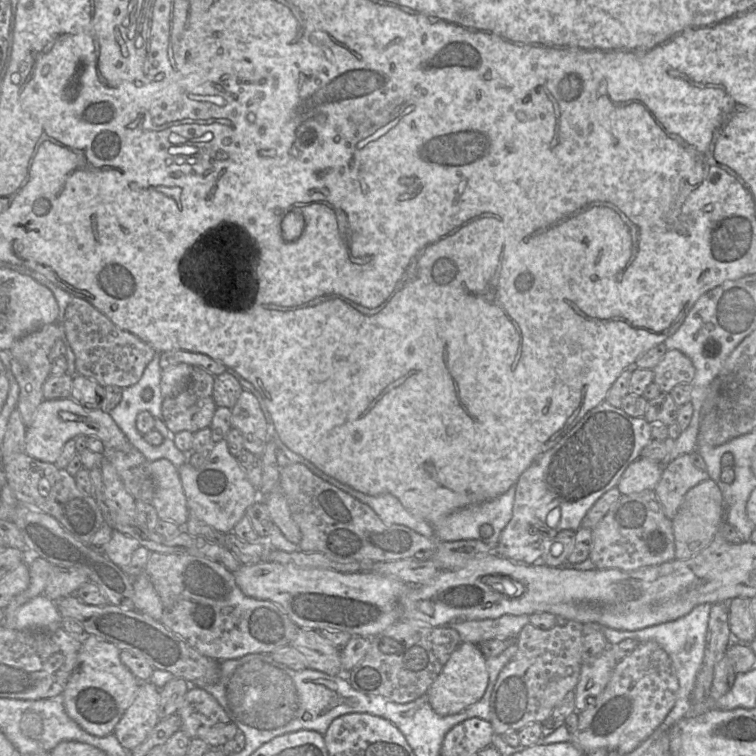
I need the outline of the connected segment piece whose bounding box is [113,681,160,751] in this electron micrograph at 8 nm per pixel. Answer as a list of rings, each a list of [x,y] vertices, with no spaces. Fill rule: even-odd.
[[[150,681],[142,682],[113,731],[119,743],[129,751],[142,744],[160,721],[160,689]]]

